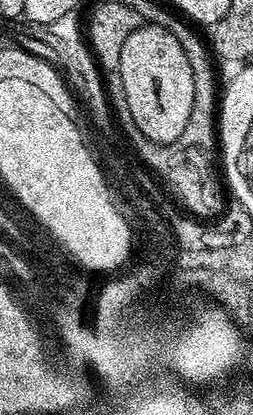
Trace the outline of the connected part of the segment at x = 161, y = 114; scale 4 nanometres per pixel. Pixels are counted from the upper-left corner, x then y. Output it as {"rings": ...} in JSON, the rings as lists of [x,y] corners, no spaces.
{"rings":[[[156,27],[136,31],[136,35],[124,43],[124,87],[128,87],[128,104],[132,106],[131,126],[136,126],[135,130],[151,143],[175,145],[178,137],[182,137],[182,129],[186,129],[186,121],[190,121],[190,111],[194,109],[192,75],[188,75],[184,51],[176,47],[176,39],[172,39],[172,35],[164,35],[164,31],[156,31]]]}

